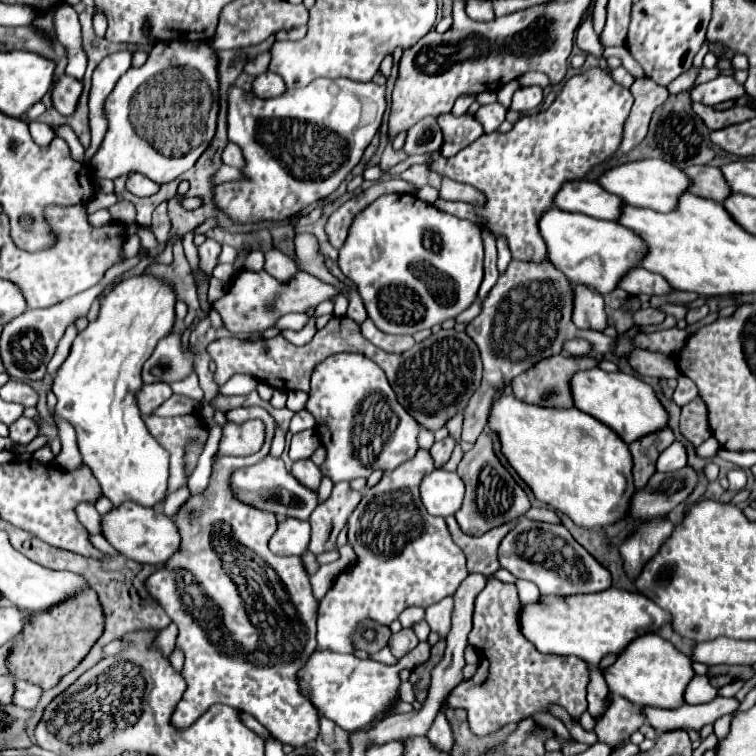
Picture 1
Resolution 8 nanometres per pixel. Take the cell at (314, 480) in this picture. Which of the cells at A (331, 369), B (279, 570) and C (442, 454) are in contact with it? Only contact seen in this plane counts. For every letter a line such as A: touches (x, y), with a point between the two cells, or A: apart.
A: touches (320, 470)
B: apart
C: apart

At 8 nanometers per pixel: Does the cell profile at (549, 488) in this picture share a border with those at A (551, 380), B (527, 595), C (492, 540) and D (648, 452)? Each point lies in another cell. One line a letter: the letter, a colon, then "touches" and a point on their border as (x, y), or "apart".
A: touches (540, 405)
B: apart
C: apart
D: touches (631, 457)

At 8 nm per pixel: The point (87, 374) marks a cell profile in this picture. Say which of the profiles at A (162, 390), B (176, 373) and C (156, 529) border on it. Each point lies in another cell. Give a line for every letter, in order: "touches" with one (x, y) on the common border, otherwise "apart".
A: touches (136, 402)
B: touches (150, 356)
C: touches (136, 503)

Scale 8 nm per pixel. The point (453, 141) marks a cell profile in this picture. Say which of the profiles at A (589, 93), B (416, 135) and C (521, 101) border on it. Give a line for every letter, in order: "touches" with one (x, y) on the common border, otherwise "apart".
A: touches (461, 149)
B: touches (441, 132)
C: apart

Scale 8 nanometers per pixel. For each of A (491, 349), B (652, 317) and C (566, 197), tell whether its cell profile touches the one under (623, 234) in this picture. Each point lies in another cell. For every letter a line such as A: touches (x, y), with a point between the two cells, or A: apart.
A: touches (559, 270)
B: apart
C: touches (583, 213)

